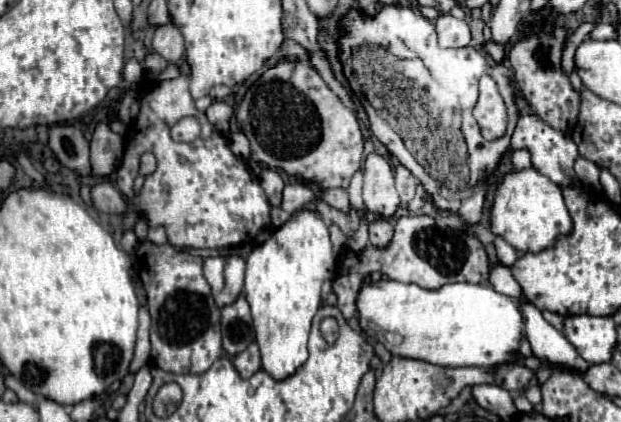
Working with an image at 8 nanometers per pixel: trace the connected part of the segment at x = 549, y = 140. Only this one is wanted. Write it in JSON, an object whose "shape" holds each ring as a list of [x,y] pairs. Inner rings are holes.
{"shape":[[[514,88],[514,102],[518,106],[520,116],[518,116],[518,122],[516,122],[516,128],[512,134],[512,142],[510,142],[512,150],[528,150],[534,168],[540,170],[544,176],[548,176],[558,186],[570,186],[570,184],[578,186],[580,182],[574,174],[574,162],[578,158],[578,148],[576,148],[574,140],[570,138],[570,134],[564,130],[556,130],[556,128],[548,126],[544,120],[540,120],[518,88]]]}

